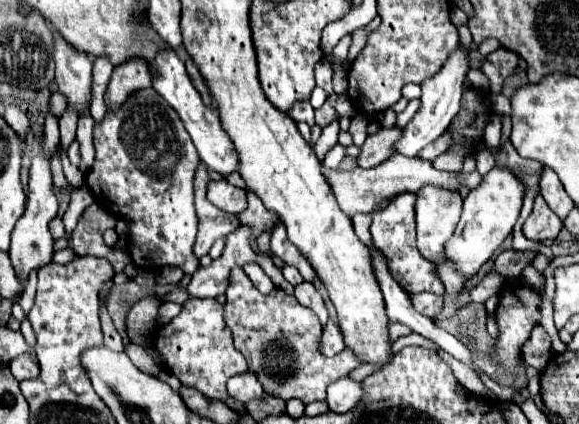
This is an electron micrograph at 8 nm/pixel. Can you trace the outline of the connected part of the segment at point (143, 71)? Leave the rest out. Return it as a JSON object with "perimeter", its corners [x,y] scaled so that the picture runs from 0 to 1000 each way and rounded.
{"perimeter":[[[226,139],[195,163],[192,191],[181,215],[181,248],[199,262],[216,243],[216,233],[244,210],[261,205],[261,167],[247,139]]]}

